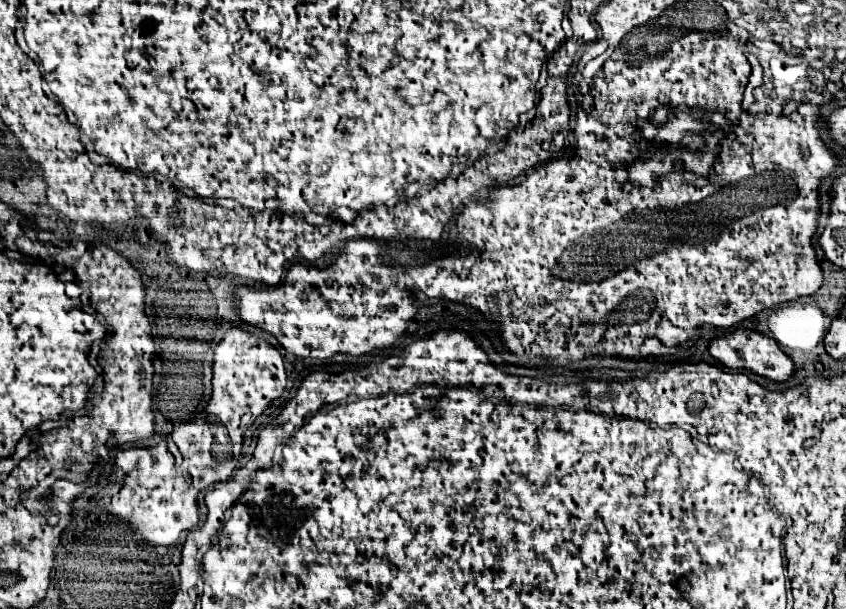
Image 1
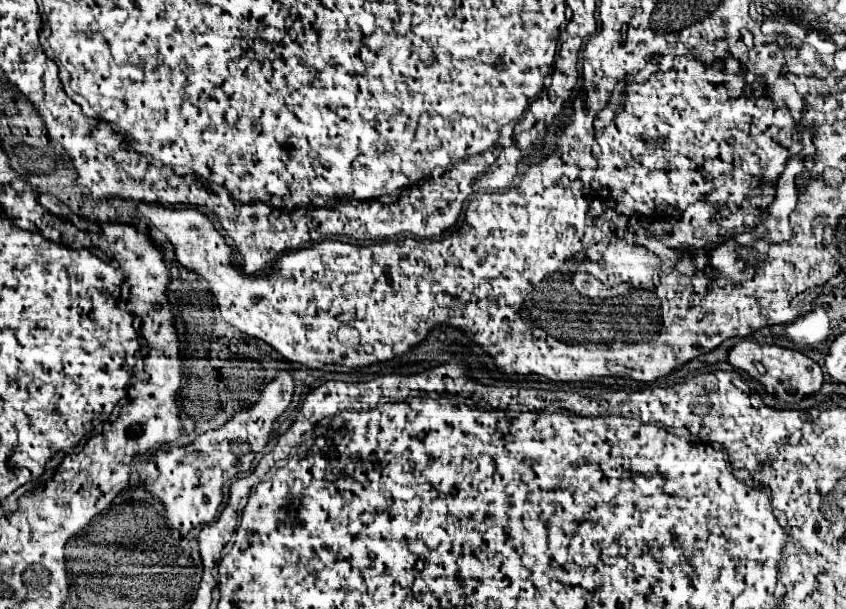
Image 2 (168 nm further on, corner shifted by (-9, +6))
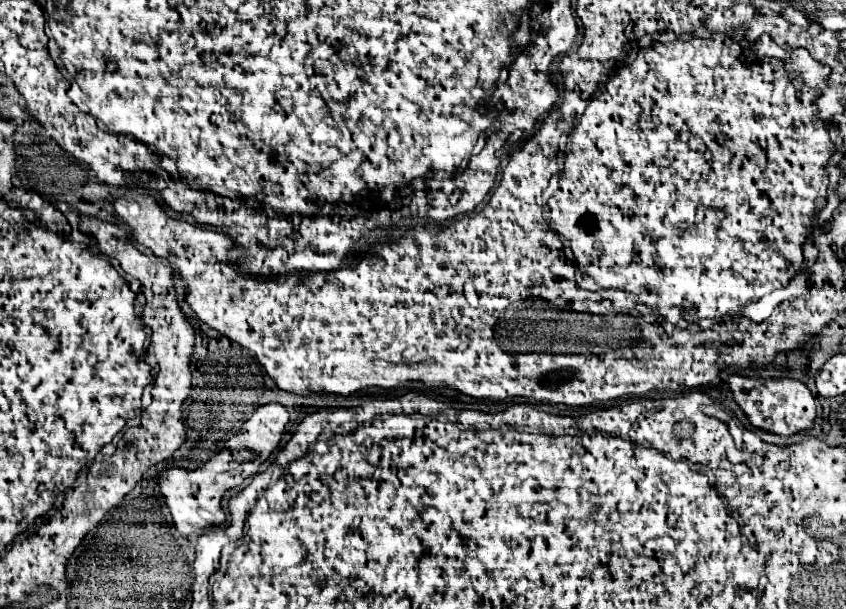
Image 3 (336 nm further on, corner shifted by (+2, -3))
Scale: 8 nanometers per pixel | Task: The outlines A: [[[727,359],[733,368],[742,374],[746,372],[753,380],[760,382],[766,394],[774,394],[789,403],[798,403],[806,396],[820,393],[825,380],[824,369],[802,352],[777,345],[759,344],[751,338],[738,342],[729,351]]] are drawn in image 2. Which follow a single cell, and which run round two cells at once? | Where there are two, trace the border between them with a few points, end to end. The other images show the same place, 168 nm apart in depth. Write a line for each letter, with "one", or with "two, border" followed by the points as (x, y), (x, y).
A: one

